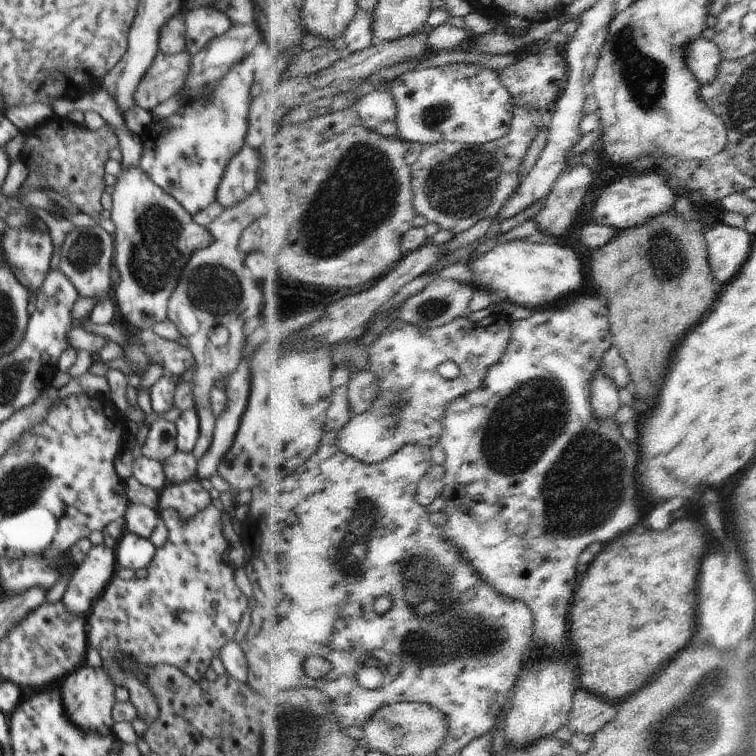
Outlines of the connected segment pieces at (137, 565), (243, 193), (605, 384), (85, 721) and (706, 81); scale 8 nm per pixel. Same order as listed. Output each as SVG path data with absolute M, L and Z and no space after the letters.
M124 532L117 540L114 551L118 566L136 571L151 564L156 554L156 547L147 538Z
M244 145L226 165L217 188L216 201L222 208L236 206L257 189L259 153Z
M602 369L598 371L598 376L594 380L593 405L600 420L615 420L616 414L622 408L620 388L616 380L610 378Z
M82 664L72 674L63 678L62 682L62 706L68 716L68 720L78 726L84 732L92 732L98 736L114 736L112 725L113 706L115 703L115 684L106 670L92 668L87 664Z
M698 38L688 46L688 66L698 77L698 82L703 86L710 86L718 78L720 62L722 62L720 50L713 39Z

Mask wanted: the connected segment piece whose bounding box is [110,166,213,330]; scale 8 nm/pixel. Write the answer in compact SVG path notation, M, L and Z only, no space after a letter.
M139 166L119 173L112 192L112 222L116 226L113 264L120 274L114 298L116 308L137 330L151 329L167 319L168 301L178 286L182 271L195 250L213 240L207 228L196 224L193 215L154 184Z

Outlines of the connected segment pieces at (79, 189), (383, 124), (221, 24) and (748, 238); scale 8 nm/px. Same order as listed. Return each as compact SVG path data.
M50 117L44 124L35 126L24 133L21 160L29 170L29 175L19 188L19 192L45 192L51 190L68 198L80 212L97 220L102 219L102 194L104 194L104 173L106 161L112 148L119 146L120 140L108 124L92 132L85 126L77 125L69 118Z
M374 91L366 95L355 108L360 112L362 124L387 137L399 138L399 106L394 93Z
M186 7L182 15L186 23L185 50L190 55L204 50L213 38L222 36L232 26L232 22L228 20L226 13L222 13L213 7L189 7L189 9Z
M723 222L707 228L706 233L710 244L710 266L714 271L714 280L718 280L722 288L746 264L755 234L750 234L744 227L732 227Z

